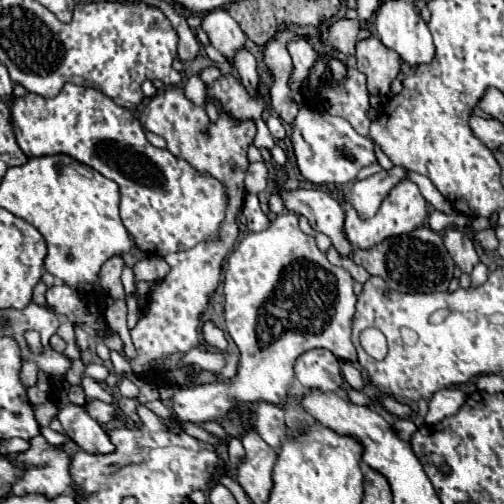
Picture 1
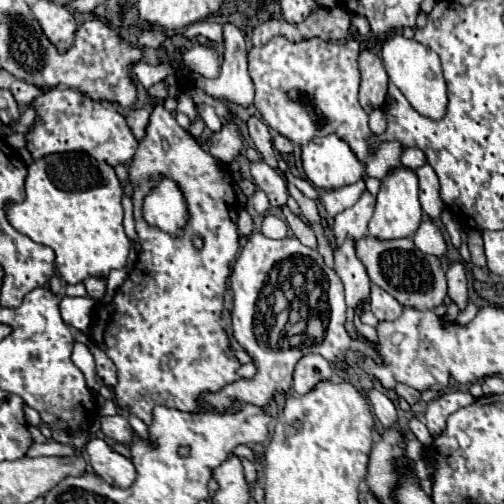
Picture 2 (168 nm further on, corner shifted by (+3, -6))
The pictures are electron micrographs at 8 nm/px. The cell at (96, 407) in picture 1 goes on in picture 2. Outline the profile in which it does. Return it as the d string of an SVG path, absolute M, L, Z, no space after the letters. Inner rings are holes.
M105 416L105 418L99 418L101 420L101 430L107 438L115 440L115 442L121 442L121 444L131 444L135 434L133 434L133 428L131 424L123 418L123 416Z

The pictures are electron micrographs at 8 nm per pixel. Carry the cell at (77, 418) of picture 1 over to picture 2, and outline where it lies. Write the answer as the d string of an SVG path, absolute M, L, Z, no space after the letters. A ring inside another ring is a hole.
M91 438L87 442L87 454L91 458L91 468L107 482L119 488L129 488L137 476L135 466L125 456L111 450L111 446L101 438Z

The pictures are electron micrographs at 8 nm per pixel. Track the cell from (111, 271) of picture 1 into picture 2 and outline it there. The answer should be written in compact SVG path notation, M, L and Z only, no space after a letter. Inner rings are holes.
M87 278L83 284L87 288L89 298L93 298L93 300L103 298L103 294L105 294L105 280L103 278Z

